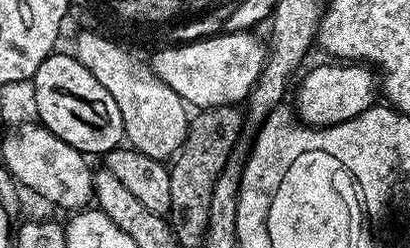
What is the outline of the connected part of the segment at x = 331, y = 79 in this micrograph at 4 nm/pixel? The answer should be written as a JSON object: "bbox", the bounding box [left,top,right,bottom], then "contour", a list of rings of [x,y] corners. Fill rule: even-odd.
{"bbox":[295,60,379,128],"contour":[[[325,60],[297,86],[295,114],[310,128],[324,128],[343,124],[370,110],[379,98],[379,78],[368,65],[344,60]]]}

